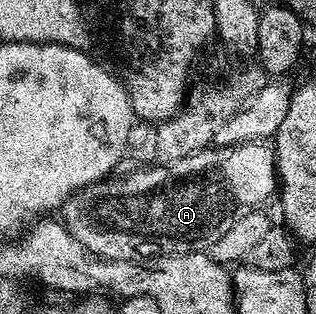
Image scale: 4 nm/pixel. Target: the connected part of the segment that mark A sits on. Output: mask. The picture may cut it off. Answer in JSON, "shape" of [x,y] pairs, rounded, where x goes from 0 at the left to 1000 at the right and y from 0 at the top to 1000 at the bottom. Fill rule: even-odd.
{"shape":[[[810,446],[782,452],[778,459],[747,459],[728,471],[696,465],[665,465],[646,471],[639,484],[604,490],[592,503],[566,503],[532,516],[497,516],[487,535],[446,535],[437,548],[408,548],[396,561],[396,573],[358,573],[361,567],[335,567],[310,580],[310,586],[278,586],[259,599],[253,611],[231,615],[199,653],[199,710],[218,748],[237,758],[237,771],[250,774],[275,793],[288,809],[316,815],[326,828],[487,828],[494,815],[563,815],[566,809],[604,809],[608,803],[649,803],[680,771],[693,771],[693,758],[706,758],[706,745],[718,745],[718,732],[731,732],[731,720],[744,720],[744,707],[756,707],[756,694],[769,694],[769,682],[794,682],[816,672],[851,634],[867,634],[870,615],[883,599],[877,570],[877,490],[867,462],[851,452],[816,455]]]}

